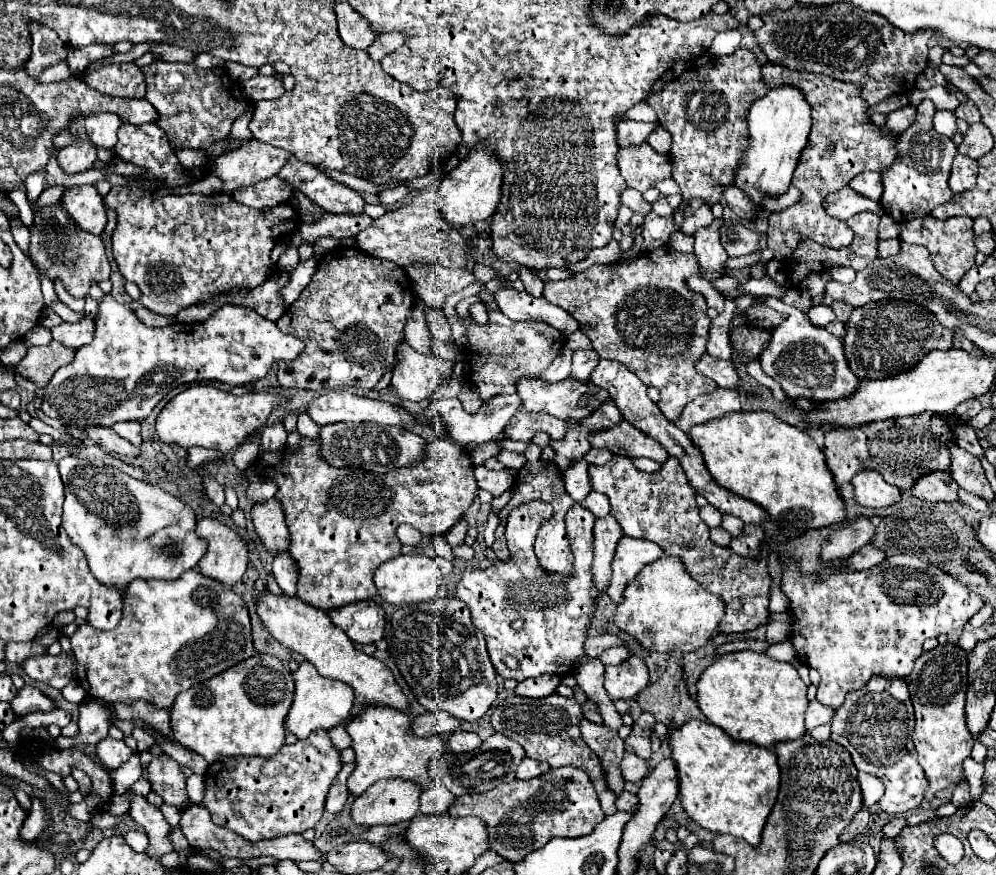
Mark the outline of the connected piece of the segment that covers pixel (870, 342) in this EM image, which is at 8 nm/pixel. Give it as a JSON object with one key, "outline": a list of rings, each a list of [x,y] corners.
{"outline":[[[879,301],[853,309],[849,321],[845,323],[843,349],[849,369],[859,381],[863,379],[885,379],[897,373],[909,371],[927,353],[941,349],[949,351],[953,347],[953,333],[937,325],[935,315],[927,309],[919,309],[911,301]]]}

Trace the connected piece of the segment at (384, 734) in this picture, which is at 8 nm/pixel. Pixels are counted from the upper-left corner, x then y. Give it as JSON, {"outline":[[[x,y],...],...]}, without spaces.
{"outline":[[[367,705],[357,717],[351,717],[345,725],[345,731],[351,737],[351,747],[355,751],[355,769],[347,781],[347,787],[353,795],[361,795],[367,787],[371,787],[379,779],[401,777],[415,781],[423,789],[433,785],[433,779],[427,773],[427,765],[445,753],[447,745],[439,735],[417,737],[411,733],[411,717],[387,705]]]}

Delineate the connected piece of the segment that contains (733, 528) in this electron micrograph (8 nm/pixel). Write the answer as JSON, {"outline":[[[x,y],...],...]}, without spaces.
{"outline":[[[723,515],[723,523],[721,523],[721,527],[725,529],[725,531],[729,531],[733,537],[737,537],[741,531],[743,531],[743,521],[739,521],[739,517],[731,517],[731,515]]]}

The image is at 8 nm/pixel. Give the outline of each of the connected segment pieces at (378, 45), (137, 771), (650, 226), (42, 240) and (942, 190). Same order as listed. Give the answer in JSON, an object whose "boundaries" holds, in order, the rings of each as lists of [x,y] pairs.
{"boundaries":[[[[400,32],[400,39],[395,33],[381,33],[373,45],[367,49],[367,53],[373,57],[373,61],[381,61],[385,55],[393,53],[397,47],[405,44],[407,36]]],[[[133,753],[117,771],[115,771],[115,777],[113,777],[113,789],[115,793],[123,793],[129,785],[133,785],[139,777],[143,775],[143,765],[139,761],[139,755]]],[[[653,213],[645,217],[643,225],[645,225],[645,233],[643,233],[643,237],[645,237],[645,249],[655,249],[655,245],[659,241],[665,241],[671,233],[675,233],[679,229],[675,225],[673,217],[657,217]]],[[[61,205],[53,207],[43,207],[39,215],[35,215],[35,223],[31,227],[31,255],[35,259],[35,265],[45,271],[51,279],[61,279],[65,289],[73,297],[85,297],[89,291],[91,281],[103,281],[109,279],[111,267],[109,259],[105,255],[105,245],[101,237],[87,233],[79,229],[67,213],[63,213]]],[[[931,99],[921,101],[921,105],[917,107],[915,123],[897,137],[899,153],[893,165],[881,171],[881,181],[883,181],[881,205],[885,213],[897,223],[905,223],[915,217],[925,217],[935,207],[947,203],[953,197],[947,179],[951,173],[951,163],[957,153],[957,145],[949,137],[943,137],[933,129],[935,111],[937,109]]]]}

